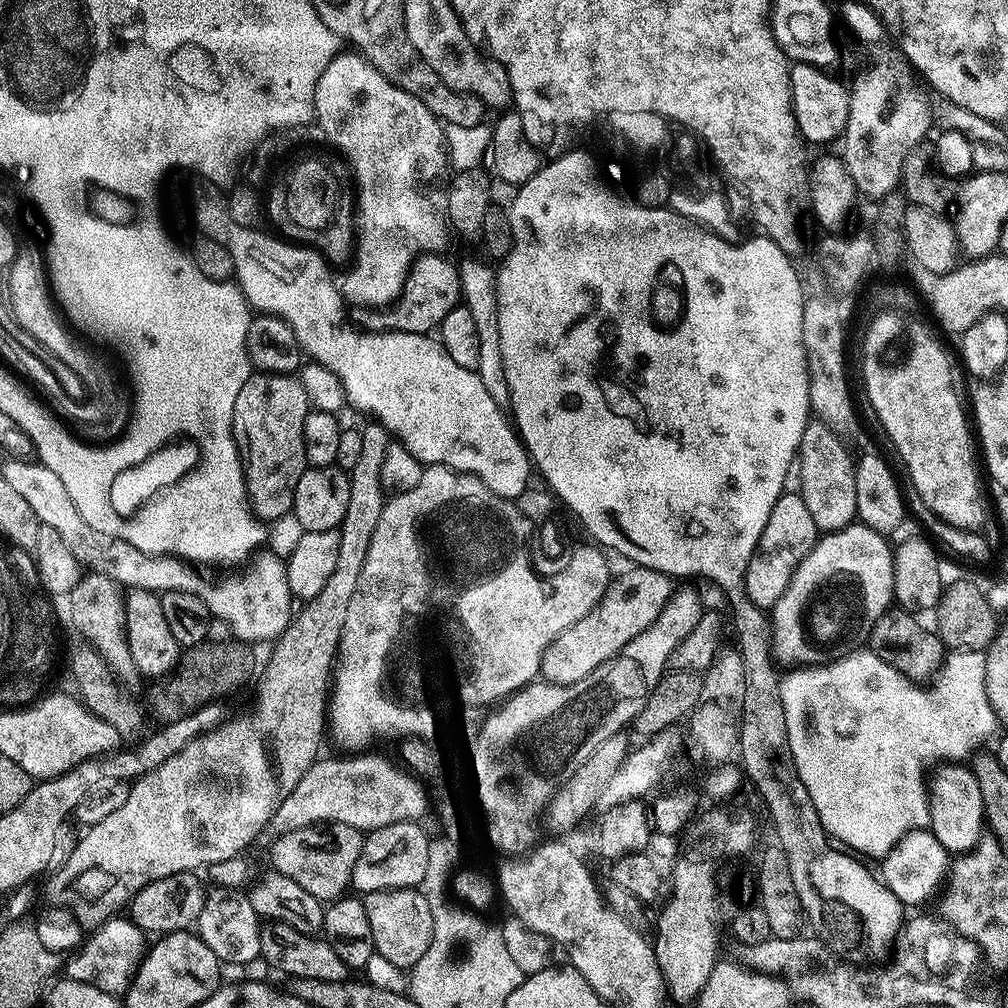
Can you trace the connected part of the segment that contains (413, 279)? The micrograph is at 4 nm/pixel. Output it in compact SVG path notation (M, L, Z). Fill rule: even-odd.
M425 253L417 257L408 273L400 298L387 312L363 311L359 325L365 331L398 331L406 333L422 333L427 335L435 331L450 310L459 307L462 300L459 269L455 263L444 259L437 253Z

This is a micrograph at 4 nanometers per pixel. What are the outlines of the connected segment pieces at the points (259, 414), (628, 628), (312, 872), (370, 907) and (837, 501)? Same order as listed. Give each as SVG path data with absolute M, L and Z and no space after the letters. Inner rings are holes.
M257 371L249 375L246 382L242 382L242 390L238 390L238 398L234 398L234 414L232 415L232 437L236 443L236 449L240 451L240 463L244 465L244 490L250 505L253 517L261 522L271 522L283 515L291 513L294 502L294 490L298 486L298 478L302 478L306 461L304 458L304 420L310 411L310 405L306 398L305 391L302 390L300 380L292 374L281 374L278 372Z
M639 566L629 569L629 572L622 573L617 580L615 577L609 583L604 597L582 618L578 618L574 626L562 630L562 634L550 642L540 663L540 676L547 683L570 685L586 678L586 674L602 666L602 662L623 652L630 638L642 634L642 630L646 630L646 626L662 614L662 606L666 606L674 591L673 577Z
M322 824L281 832L275 838L277 840L272 844L271 867L281 876L298 882L302 890L321 902L331 902L345 895L356 856L360 852L360 829L345 824Z
M391 888L367 893L363 902L374 952L403 970L411 970L418 958L426 954L432 937L432 908L423 891L416 888Z
M809 422L802 434L800 451L798 453L798 468L800 464L800 497L806 502L810 514L814 517L814 526L817 533L841 532L843 528L856 520L856 499L854 498L854 474L856 466L854 456L848 453L848 448L843 444L841 437L833 432L827 424Z

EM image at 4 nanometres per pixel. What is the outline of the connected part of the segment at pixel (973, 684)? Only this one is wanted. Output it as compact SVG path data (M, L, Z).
M870 650L863 651L849 651L841 660L834 660L819 666L797 667L795 670L789 671L792 672L789 676L785 675L781 679L780 689L782 690L782 710L786 710L786 734L790 742L794 766L798 770L798 778L802 778L802 786L806 786L806 794L810 794L810 802L814 802L814 810L818 810L818 818L822 822L824 831L837 845L843 846L861 857L876 856L876 858L882 858L906 833L929 827L930 810L928 809L928 790L924 767L931 760L936 759L940 759L940 762L967 761L983 745L980 743L995 730L996 724L998 725L998 717L996 711L990 706L986 694L984 652L949 651L945 655L944 663L938 673L938 681L940 680L940 682L937 688L933 692L927 692L924 689L927 687L907 680L898 670L894 670L892 664L882 662L882 658L878 658Z

